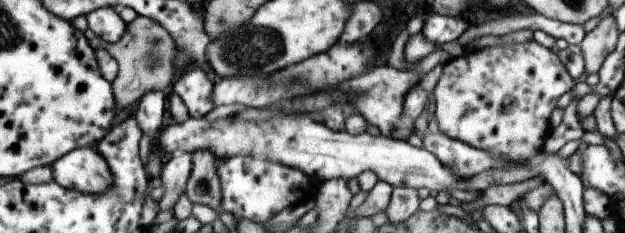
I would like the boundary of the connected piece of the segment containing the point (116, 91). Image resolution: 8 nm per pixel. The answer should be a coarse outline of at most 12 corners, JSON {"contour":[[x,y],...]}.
{"contour":[[137,16],[116,43],[88,28],[93,50],[118,65],[111,82],[117,110],[176,76],[175,43]]}

